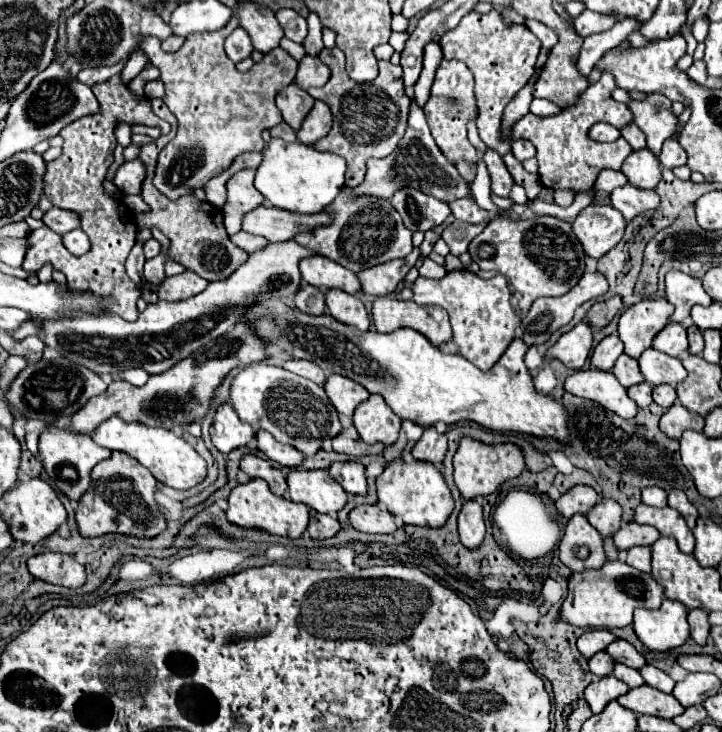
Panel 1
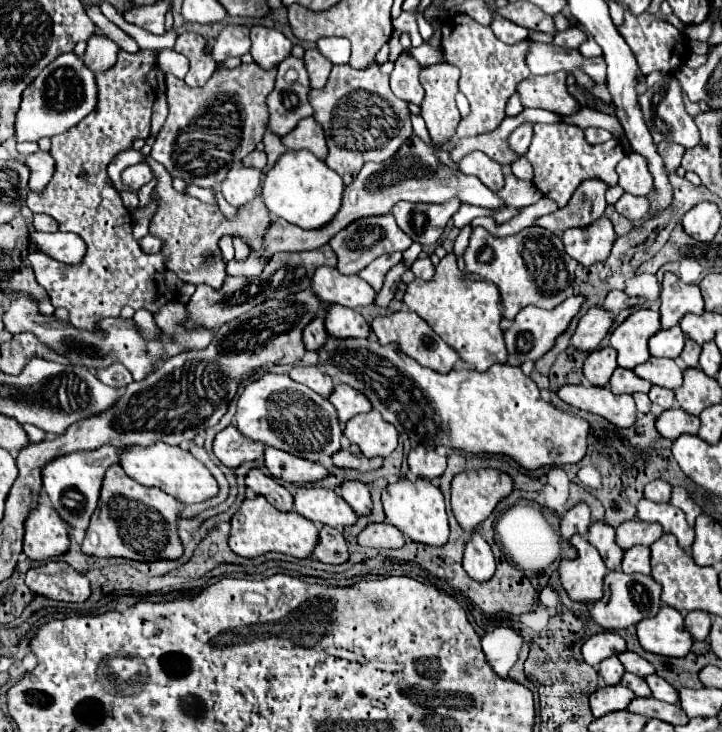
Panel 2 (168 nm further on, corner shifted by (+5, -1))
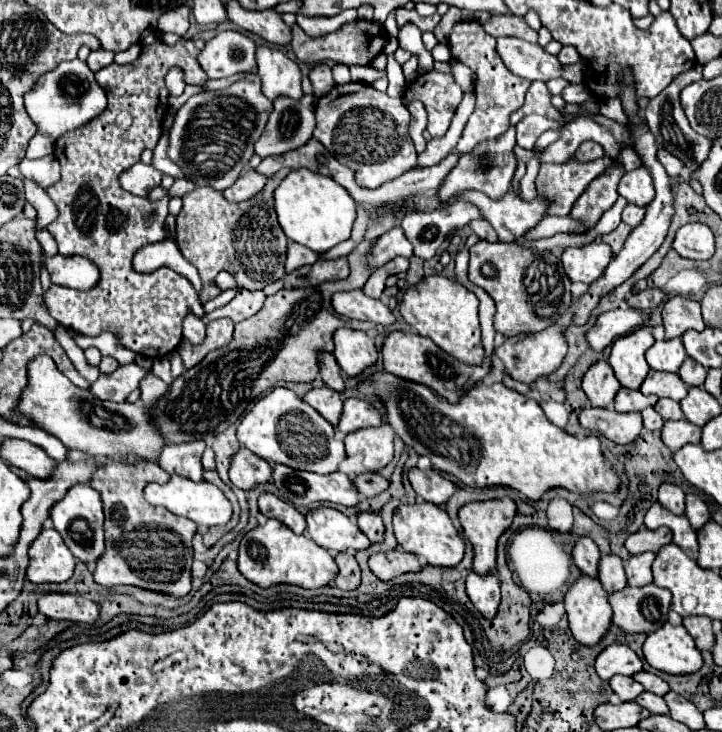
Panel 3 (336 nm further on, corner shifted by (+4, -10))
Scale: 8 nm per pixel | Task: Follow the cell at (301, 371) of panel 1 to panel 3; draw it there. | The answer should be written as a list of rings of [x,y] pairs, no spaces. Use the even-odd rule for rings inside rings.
[[[322,386],[314,388],[304,396],[304,402],[308,402],[322,418],[326,418],[334,428],[338,428],[338,420],[342,414],[342,398],[332,388]]]

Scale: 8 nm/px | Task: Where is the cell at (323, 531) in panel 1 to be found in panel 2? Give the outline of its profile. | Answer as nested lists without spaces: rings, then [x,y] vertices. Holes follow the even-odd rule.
[[[323,525],[319,531],[319,543],[315,545],[313,555],[323,563],[343,563],[347,561],[349,553],[345,547],[345,539],[339,529]]]

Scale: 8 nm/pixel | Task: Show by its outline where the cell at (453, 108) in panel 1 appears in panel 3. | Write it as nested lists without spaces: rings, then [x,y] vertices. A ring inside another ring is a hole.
[[[424,72],[404,92],[406,100],[420,100],[428,112],[428,132],[432,138],[442,138],[450,126],[450,120],[462,102],[462,88],[450,74]]]

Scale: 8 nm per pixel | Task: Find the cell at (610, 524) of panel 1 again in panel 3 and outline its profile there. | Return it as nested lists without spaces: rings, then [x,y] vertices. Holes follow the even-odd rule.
[[[602,556],[600,558],[600,578],[598,578],[608,594],[616,590],[626,588],[626,574],[624,574],[624,564],[618,556]]]

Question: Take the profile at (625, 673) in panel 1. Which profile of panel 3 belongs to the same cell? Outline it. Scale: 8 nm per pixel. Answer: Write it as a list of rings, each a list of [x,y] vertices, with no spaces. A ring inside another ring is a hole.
[[[652,692],[640,694],[640,698],[636,698],[636,702],[638,702],[640,706],[644,706],[646,710],[650,710],[652,714],[668,714],[668,706],[666,706],[664,698],[662,698],[662,696],[656,696],[656,694],[652,694]]]

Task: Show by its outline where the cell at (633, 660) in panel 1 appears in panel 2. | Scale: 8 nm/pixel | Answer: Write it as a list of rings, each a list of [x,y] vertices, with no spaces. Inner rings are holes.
[[[623,651],[623,653],[619,653],[617,657],[619,657],[619,661],[623,663],[625,671],[629,671],[629,673],[633,673],[633,675],[637,675],[637,677],[647,677],[647,675],[655,673],[655,667],[653,667],[647,659],[639,657],[639,655],[633,653],[633,651]]]

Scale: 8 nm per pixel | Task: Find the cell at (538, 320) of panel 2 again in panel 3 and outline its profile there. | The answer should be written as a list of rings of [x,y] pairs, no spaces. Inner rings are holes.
[[[554,324],[546,330],[542,330],[540,334],[526,334],[526,336],[508,338],[500,348],[496,348],[494,354],[502,360],[504,372],[510,378],[524,382],[524,384],[534,384],[536,378],[552,374],[562,364],[566,352],[568,352],[568,346],[566,346],[566,338],[564,338],[564,328],[560,324]]]

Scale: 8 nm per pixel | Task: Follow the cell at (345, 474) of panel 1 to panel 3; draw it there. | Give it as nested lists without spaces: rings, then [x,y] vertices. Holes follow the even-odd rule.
[[[362,512],[358,516],[358,526],[360,530],[372,540],[372,542],[382,542],[384,540],[384,522],[378,514],[368,514]]]

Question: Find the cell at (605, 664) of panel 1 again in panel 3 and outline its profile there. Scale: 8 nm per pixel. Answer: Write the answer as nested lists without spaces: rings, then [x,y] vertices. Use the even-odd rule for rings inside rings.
[[[624,676],[610,678],[610,686],[622,702],[634,702],[644,692],[644,686],[640,686],[634,678],[624,678]]]

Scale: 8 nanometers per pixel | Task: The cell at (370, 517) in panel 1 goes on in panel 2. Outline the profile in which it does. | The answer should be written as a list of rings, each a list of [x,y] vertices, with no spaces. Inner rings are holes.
[[[381,521],[381,523],[369,523],[359,535],[357,535],[357,543],[363,547],[401,547],[405,543],[405,537],[399,529],[395,529],[395,525]]]

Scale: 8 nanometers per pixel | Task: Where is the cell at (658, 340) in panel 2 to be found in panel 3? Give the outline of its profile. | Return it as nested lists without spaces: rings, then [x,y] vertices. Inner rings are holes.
[[[680,338],[654,342],[646,352],[646,362],[650,364],[652,370],[678,372],[684,360],[686,360],[686,350]]]

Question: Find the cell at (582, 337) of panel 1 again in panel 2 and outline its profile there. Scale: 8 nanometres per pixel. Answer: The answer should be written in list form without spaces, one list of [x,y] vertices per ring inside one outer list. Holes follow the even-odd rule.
[[[591,307],[577,323],[575,333],[571,335],[571,347],[583,353],[591,353],[599,347],[601,339],[607,335],[613,323],[613,315],[601,307]]]

